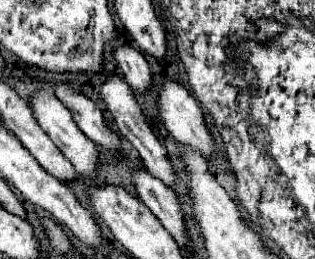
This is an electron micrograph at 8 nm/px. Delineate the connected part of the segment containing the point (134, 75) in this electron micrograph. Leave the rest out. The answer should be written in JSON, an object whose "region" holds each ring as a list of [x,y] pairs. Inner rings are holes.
{"region":[[[121,44],[121,46],[113,48],[113,58],[117,60],[117,66],[123,72],[125,82],[135,92],[145,92],[147,86],[151,84],[151,68],[149,68],[145,56],[131,44]]]}

